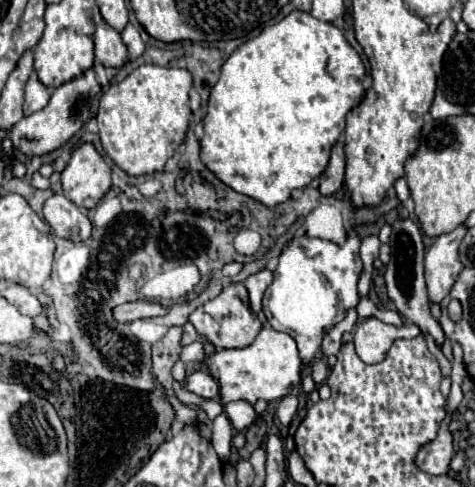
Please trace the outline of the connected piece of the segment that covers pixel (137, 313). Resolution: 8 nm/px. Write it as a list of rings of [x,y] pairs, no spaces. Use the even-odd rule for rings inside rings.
[[[130,301],[130,303],[122,303],[116,305],[112,309],[112,317],[118,323],[128,323],[132,319],[140,319],[140,317],[156,317],[156,315],[164,315],[166,307],[160,303],[150,303],[150,301]]]

